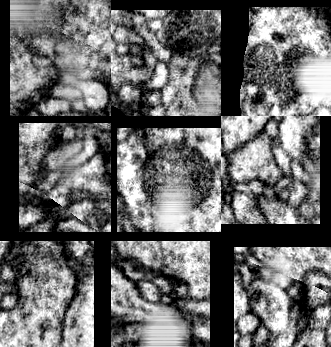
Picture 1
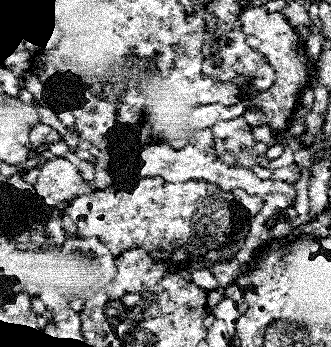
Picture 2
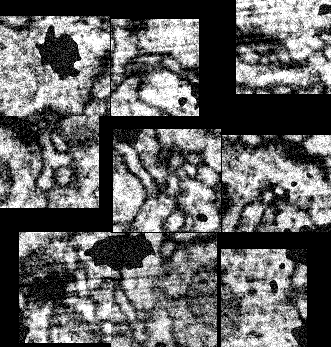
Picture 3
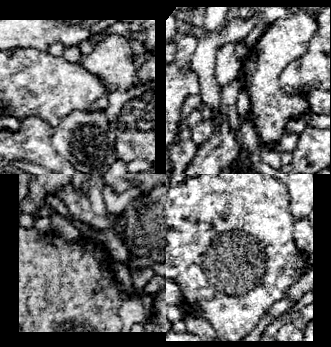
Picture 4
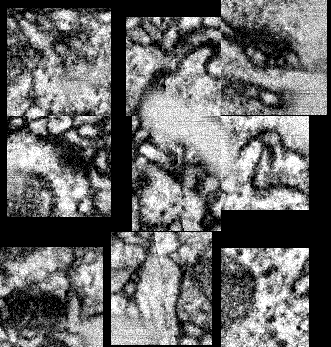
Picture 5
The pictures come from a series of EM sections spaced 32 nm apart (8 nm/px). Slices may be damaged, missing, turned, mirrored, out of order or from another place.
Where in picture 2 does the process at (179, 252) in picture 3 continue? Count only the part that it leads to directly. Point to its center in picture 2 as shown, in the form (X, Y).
(135, 69)

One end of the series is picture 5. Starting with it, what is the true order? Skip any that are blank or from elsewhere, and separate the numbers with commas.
5, 3, 1, 4, 2

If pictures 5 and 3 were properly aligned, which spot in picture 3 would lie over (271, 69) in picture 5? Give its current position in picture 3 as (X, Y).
(265, 67)

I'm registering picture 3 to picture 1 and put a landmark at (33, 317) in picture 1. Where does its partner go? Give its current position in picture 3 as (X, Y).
(88, 189)

